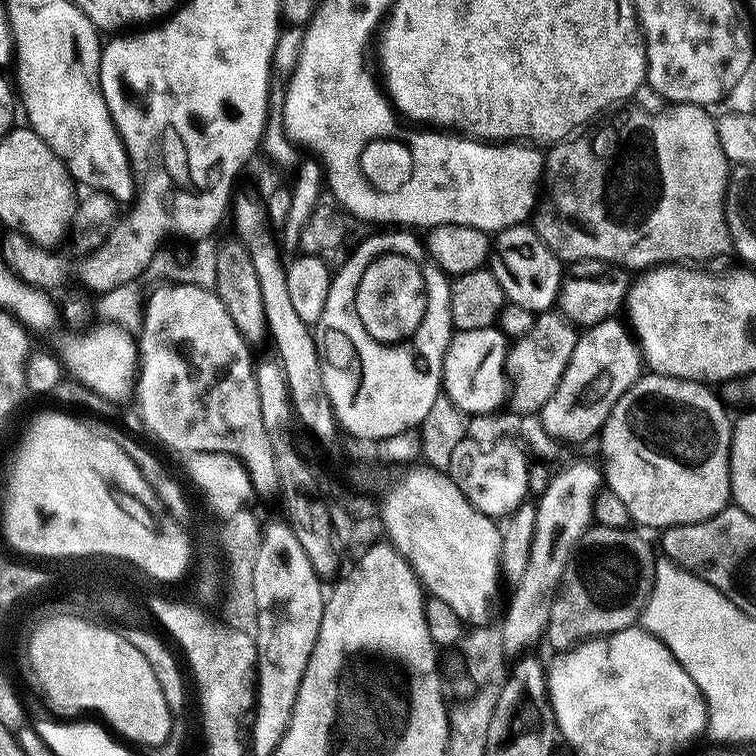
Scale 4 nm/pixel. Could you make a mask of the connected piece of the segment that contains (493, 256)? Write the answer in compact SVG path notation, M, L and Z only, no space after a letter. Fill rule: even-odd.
M516 224L495 233L490 244L490 271L511 303L526 306L526 310L537 314L549 311L557 303L562 261L542 243L535 227Z

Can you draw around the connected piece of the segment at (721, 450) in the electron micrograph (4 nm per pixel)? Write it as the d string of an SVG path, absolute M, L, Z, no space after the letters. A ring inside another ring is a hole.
M644 374L641 375L634 386L630 386L630 390L626 390L626 394L622 394L622 398L618 398L614 410L610 410L603 428L598 433L600 452L604 455L602 476L606 481L607 491L618 494L618 498L622 498L622 503L626 505L626 510L630 510L632 519L637 525L640 523L645 524L648 528L663 530L673 528L675 524L697 524L703 520L708 520L714 514L718 514L723 508L729 507L732 494L732 475L728 469L728 463L730 462L730 450L732 449L733 421L730 416L728 420L728 412L724 409L723 402L712 392L715 391L703 382L679 380L673 376Z

